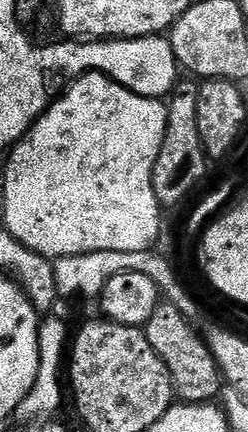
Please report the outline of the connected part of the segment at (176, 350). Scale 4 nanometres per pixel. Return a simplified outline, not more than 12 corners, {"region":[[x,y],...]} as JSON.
{"region":[[163,301],[145,330],[174,398],[210,403],[225,380],[206,338]]}

